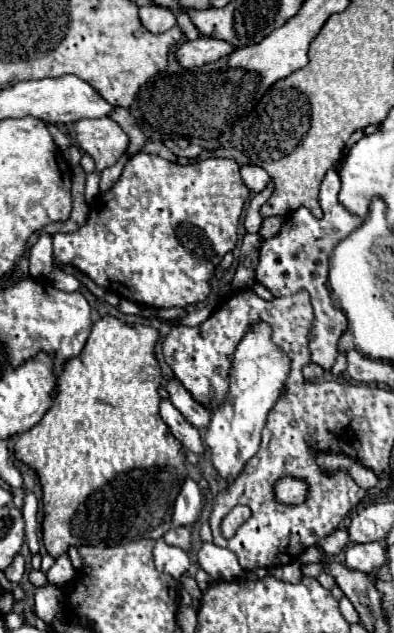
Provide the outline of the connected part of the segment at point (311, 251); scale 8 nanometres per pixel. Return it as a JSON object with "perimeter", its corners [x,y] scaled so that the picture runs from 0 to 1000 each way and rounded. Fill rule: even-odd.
{"perimeter":[[[840,267],[810,302],[810,321],[820,343],[799,346],[774,327],[754,330],[723,352],[708,371],[673,378],[657,393],[657,419],[647,422],[647,438],[657,447],[668,447],[683,460],[759,463],[779,460],[799,507],[789,520],[789,542],[794,542],[794,564],[799,573],[815,577],[825,586],[835,586],[850,577],[850,567],[860,561],[855,555],[855,536],[881,520],[881,501],[865,488],[850,485],[840,457],[830,450],[830,431],[835,431],[835,406],[845,403],[845,393],[865,378],[876,378],[886,368],[896,368],[921,349],[901,340],[891,340],[860,318],[860,276],[850,267]]]}

